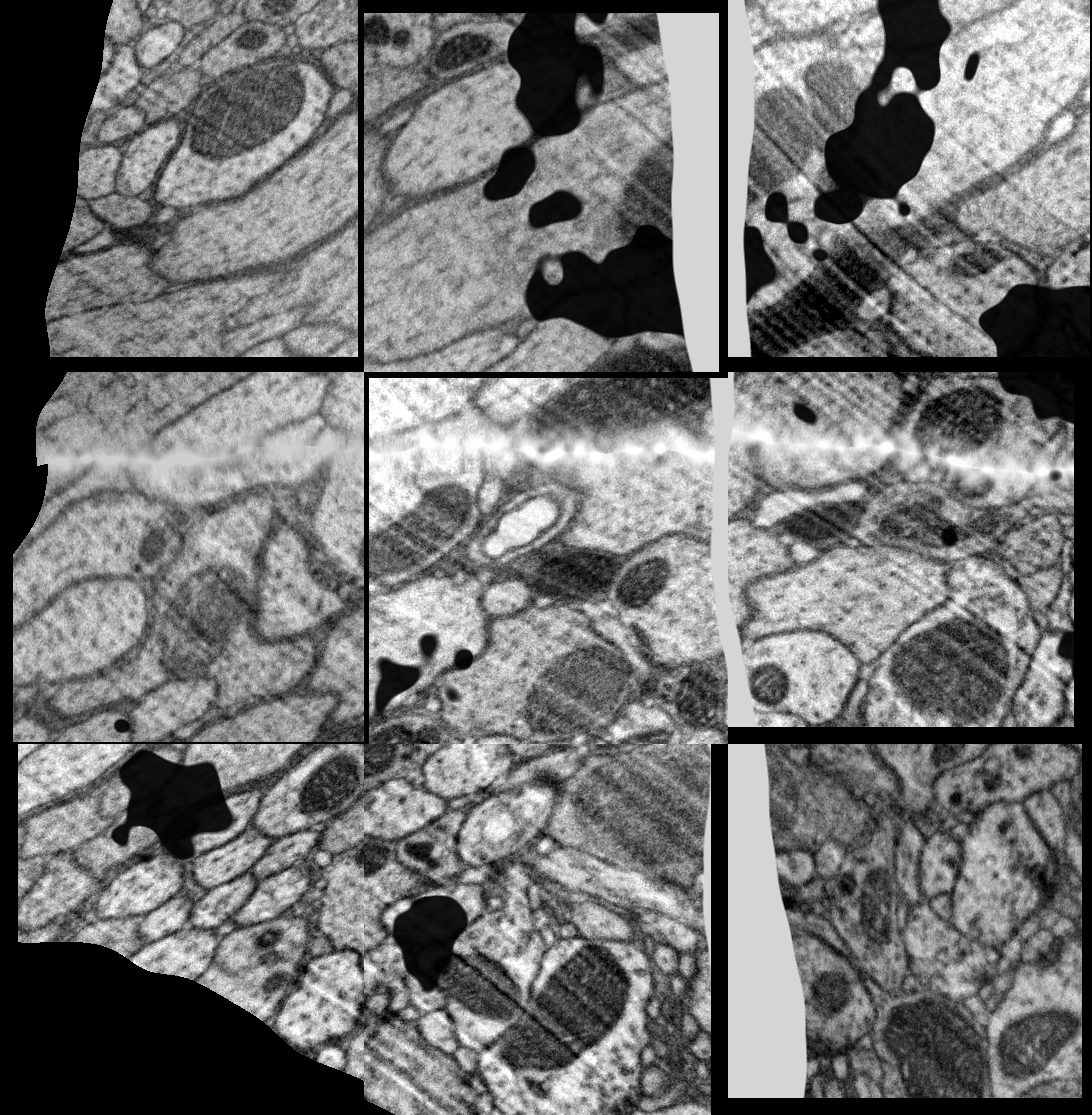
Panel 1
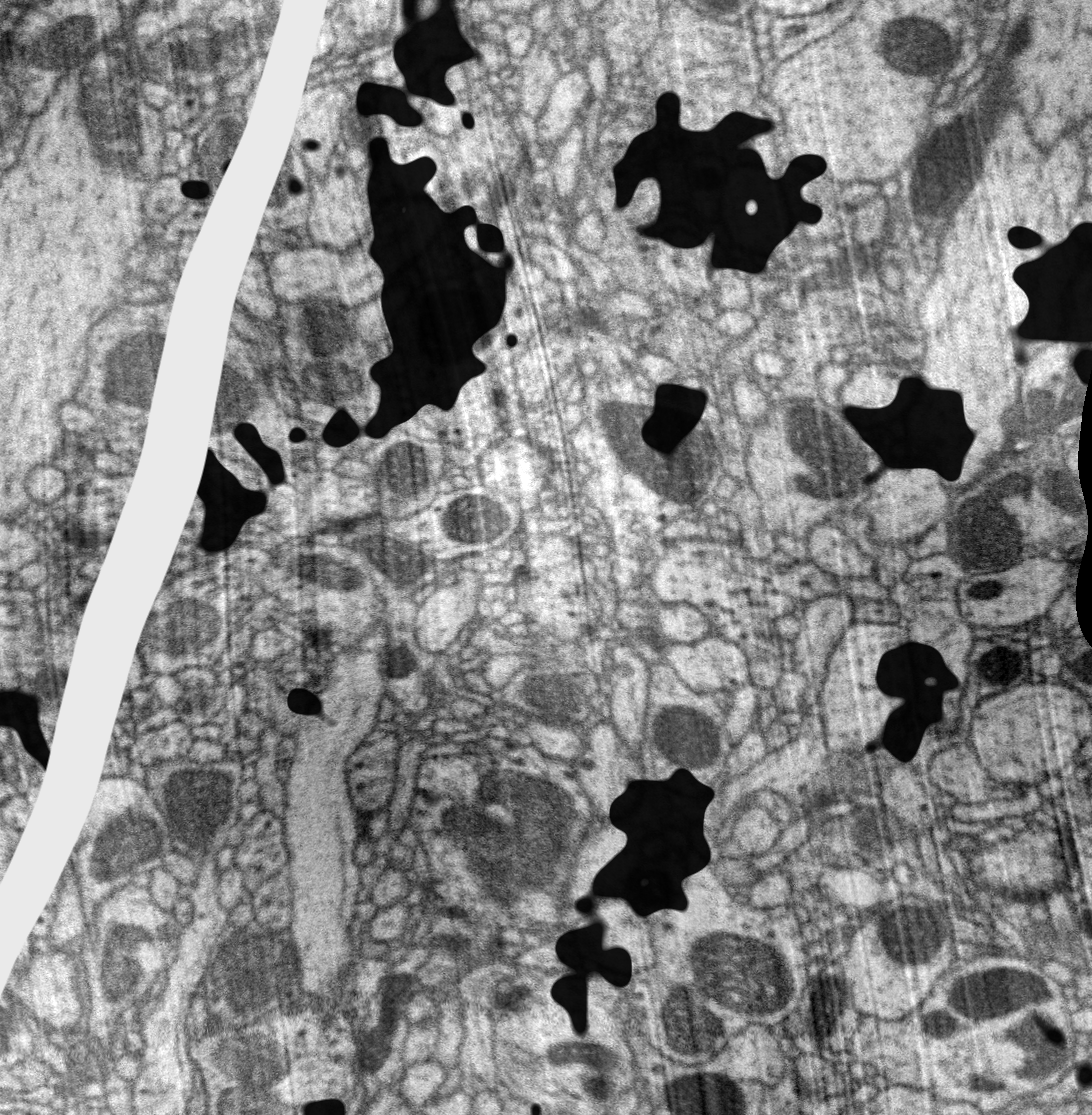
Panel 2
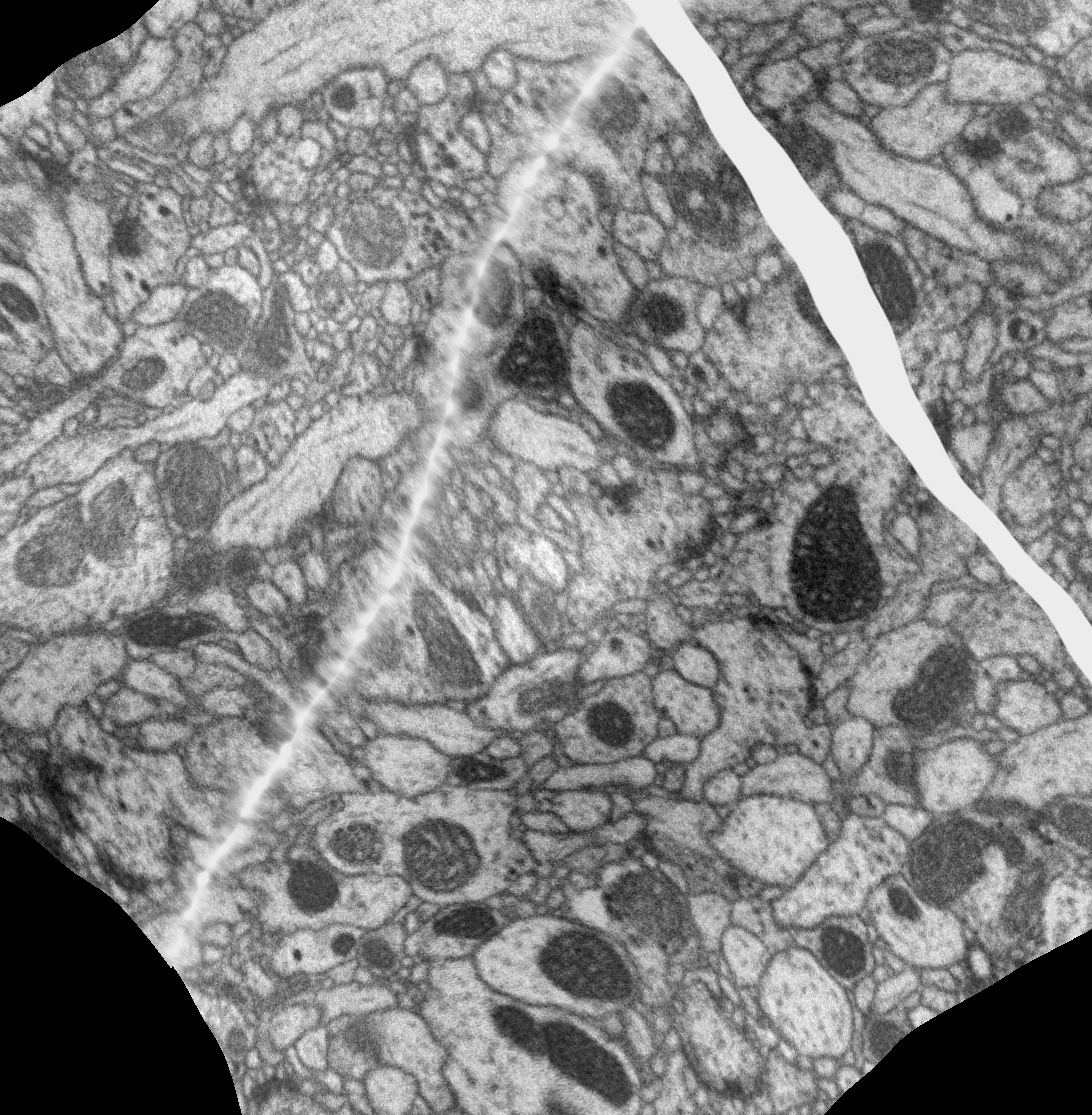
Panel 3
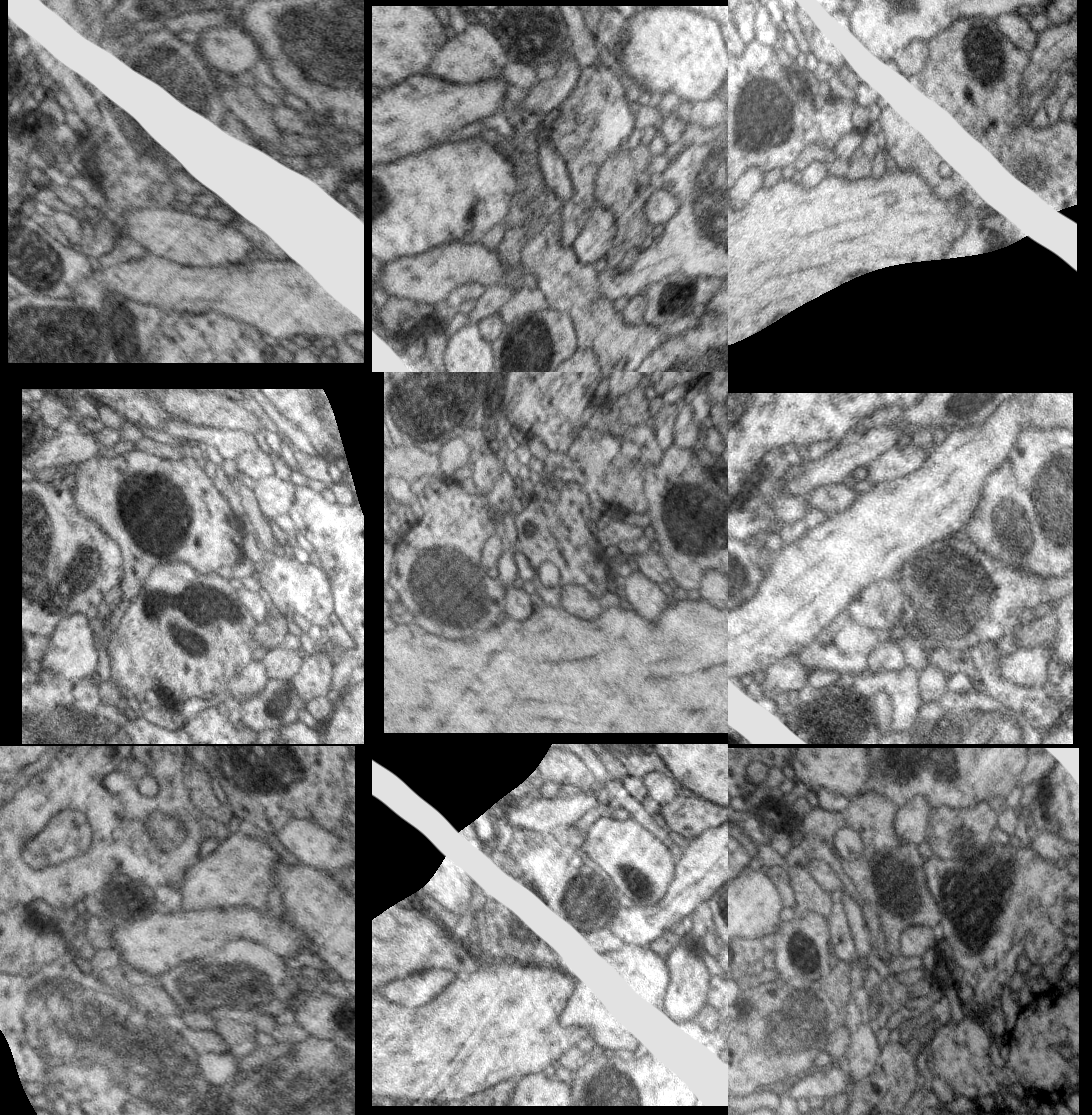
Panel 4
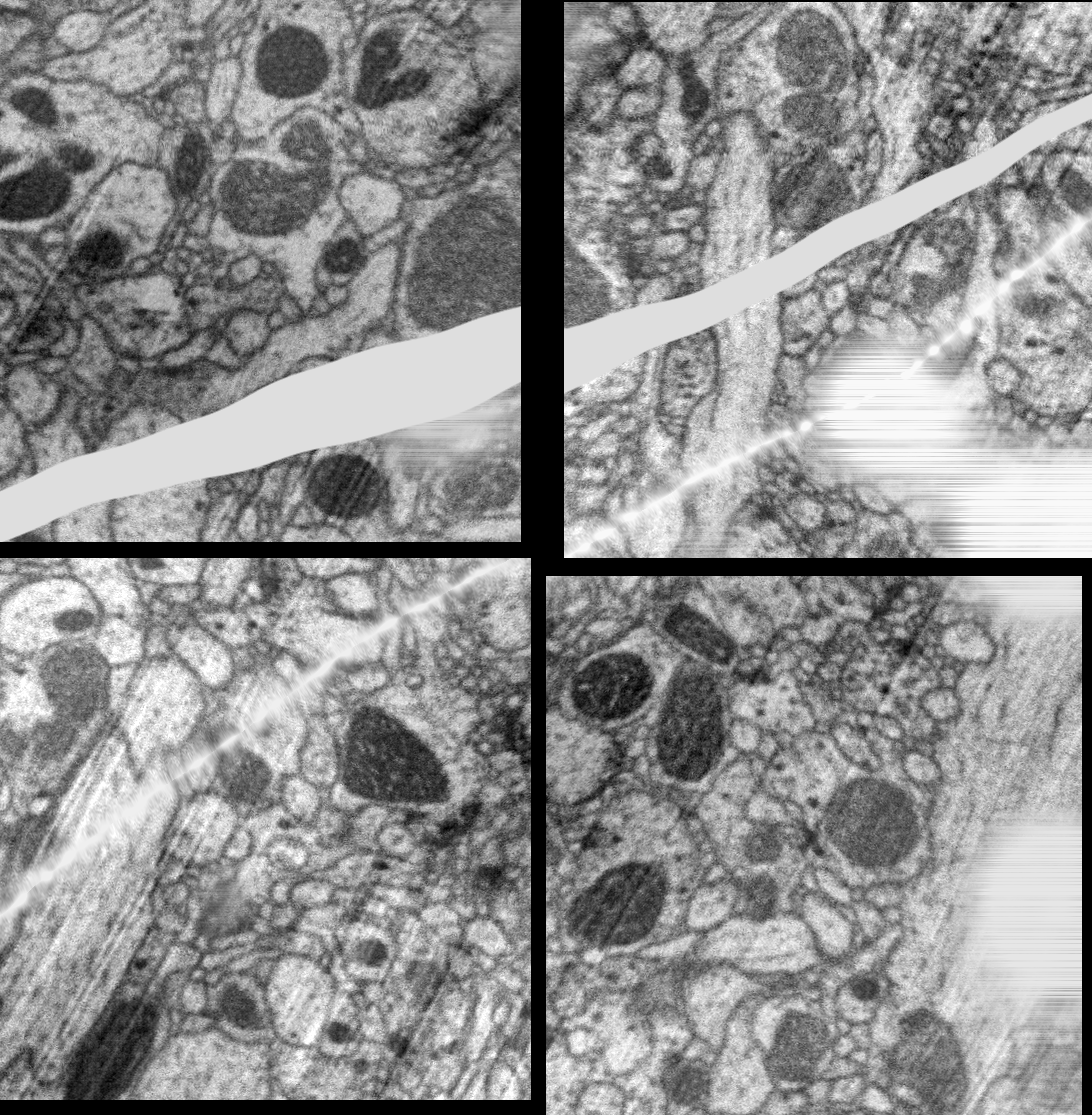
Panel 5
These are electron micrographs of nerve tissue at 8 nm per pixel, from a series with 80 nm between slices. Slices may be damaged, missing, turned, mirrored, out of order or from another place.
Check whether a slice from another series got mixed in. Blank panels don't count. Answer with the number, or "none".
1

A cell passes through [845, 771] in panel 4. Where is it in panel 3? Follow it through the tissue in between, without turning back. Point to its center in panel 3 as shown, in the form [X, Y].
[1026, 706]

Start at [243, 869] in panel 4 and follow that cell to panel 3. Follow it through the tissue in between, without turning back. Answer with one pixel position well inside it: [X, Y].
[920, 129]

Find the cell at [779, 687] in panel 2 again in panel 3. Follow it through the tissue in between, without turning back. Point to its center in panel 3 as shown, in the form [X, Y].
[722, 788]

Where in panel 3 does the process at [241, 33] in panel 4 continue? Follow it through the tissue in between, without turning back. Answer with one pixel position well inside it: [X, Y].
[519, 640]

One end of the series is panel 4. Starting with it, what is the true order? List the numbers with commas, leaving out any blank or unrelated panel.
4, 5, 2, 3

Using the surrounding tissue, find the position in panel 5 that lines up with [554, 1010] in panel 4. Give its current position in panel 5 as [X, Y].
[130, 759]

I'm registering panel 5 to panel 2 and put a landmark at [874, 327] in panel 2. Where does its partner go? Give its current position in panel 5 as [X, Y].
[193, 903]

